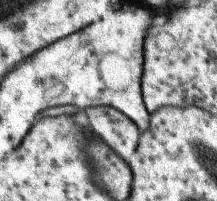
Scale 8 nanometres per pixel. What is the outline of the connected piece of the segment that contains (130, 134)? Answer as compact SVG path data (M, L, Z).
M89 107L84 114L91 131L129 164L129 159L137 153L142 130L113 107Z

